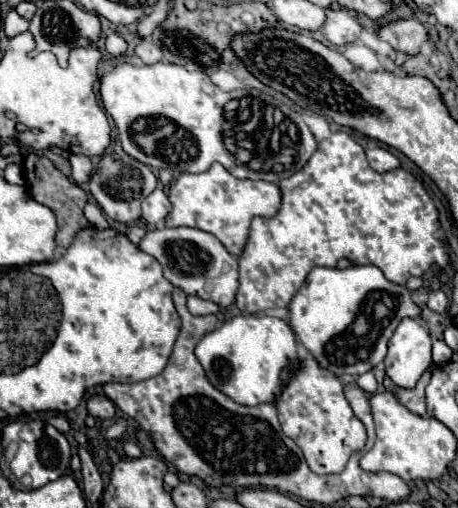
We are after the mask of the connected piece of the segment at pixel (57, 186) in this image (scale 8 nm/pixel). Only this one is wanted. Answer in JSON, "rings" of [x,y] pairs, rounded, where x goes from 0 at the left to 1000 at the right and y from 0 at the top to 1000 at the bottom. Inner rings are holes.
{"rings":[[[63,303],[63,307],[55,311],[55,319],[50,319],[50,343],[55,343],[55,362],[59,362],[63,382],[68,382],[85,402],[103,406],[103,409],[120,421],[120,429],[124,429],[124,445],[129,445],[124,469],[120,469],[124,484],[151,488],[155,476],[164,472],[168,457],[194,445],[194,437],[190,437],[186,425],[181,425],[181,406],[190,402],[190,382],[186,382],[186,374],[177,374],[164,358],[155,358],[151,350],[142,350],[142,346],[111,323],[111,315],[103,315],[103,311],[94,311],[94,307],[81,307],[81,303]]]}

